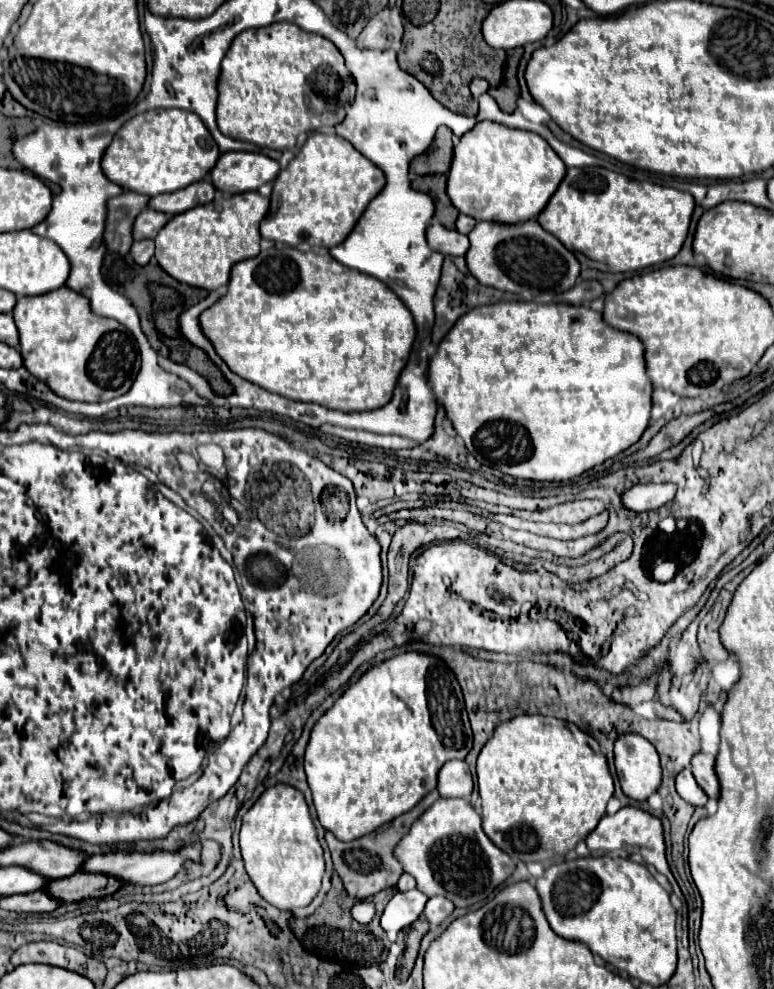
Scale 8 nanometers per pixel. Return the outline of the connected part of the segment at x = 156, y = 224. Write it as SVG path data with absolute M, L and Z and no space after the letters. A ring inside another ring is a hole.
M145 208L133 226L133 236L135 240L143 240L143 238L155 238L157 232L167 224L167 216L163 216L161 212L155 212L153 208Z

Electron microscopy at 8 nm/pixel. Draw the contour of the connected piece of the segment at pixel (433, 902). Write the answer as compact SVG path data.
M435 896L435 898L429 898L423 914L427 916L427 920L429 920L433 926L437 926L437 924L441 924L441 922L453 912L453 908L455 908L455 906L453 906L447 898Z

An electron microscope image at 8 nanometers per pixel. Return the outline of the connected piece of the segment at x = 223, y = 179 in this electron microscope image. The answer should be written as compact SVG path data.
M225 152L211 170L211 182L219 192L239 194L259 190L263 184L273 182L279 170L277 160L265 154Z

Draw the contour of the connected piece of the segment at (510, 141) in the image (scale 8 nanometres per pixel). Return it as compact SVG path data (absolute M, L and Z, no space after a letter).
M479 122L473 130L467 132L467 136L461 138L459 146L455 146L447 194L461 214L471 216L477 222L493 220L501 224L519 224L537 218L539 212L543 212L547 200L563 182L563 172L567 172L567 166L559 160L555 150L539 134L507 128L497 122Z

